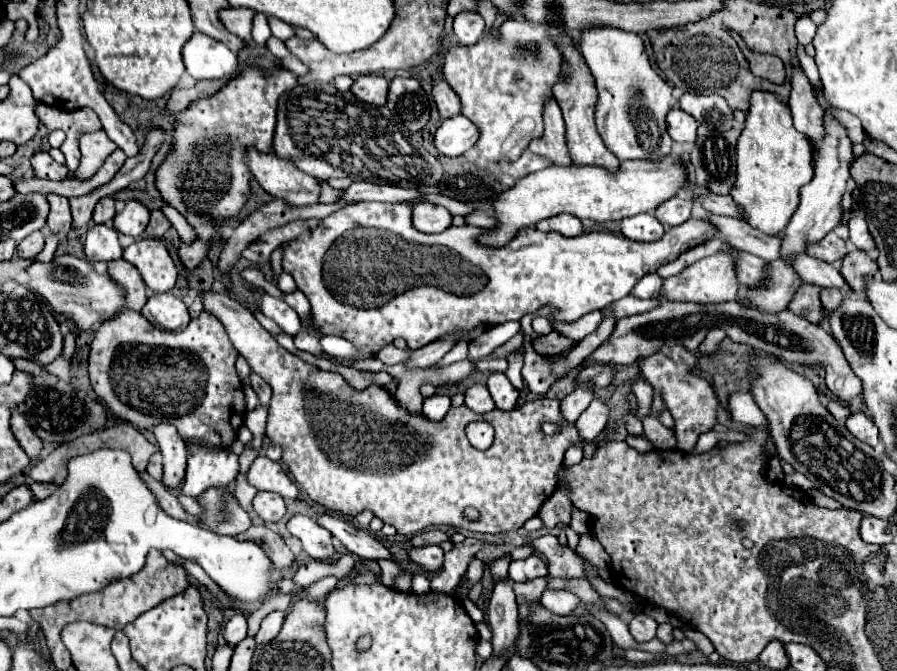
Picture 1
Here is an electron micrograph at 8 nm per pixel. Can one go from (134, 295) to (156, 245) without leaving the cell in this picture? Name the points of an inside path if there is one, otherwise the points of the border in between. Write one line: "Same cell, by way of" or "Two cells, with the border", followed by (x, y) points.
Two cells, with the border (122, 257), (137, 268), (150, 292)

